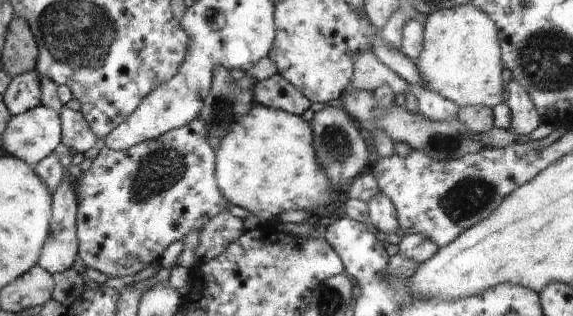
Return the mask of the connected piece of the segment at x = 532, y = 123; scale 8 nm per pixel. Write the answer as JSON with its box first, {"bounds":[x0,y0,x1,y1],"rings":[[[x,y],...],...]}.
{"bounds":[505,80,542,136],"rings":[[[511,80],[506,86],[509,94],[505,103],[511,110],[511,123],[509,131],[516,136],[526,136],[542,124],[541,116],[527,90],[519,83]]]}

